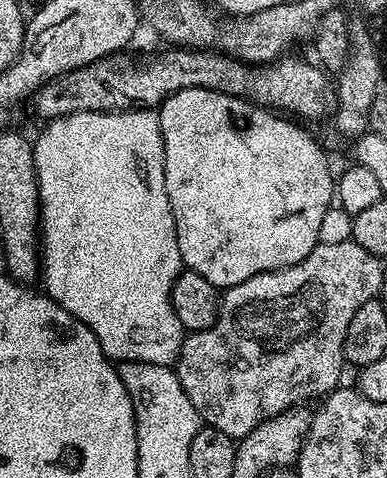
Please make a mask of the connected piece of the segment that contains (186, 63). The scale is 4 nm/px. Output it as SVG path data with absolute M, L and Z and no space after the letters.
M175 47L167 51L169 52L145 63L135 63L123 53L95 60L84 68L77 68L41 85L31 98L31 106L33 105L36 115L43 118L43 121L50 121L65 117L68 113L81 113L83 110L110 113L137 108L153 109L180 90L203 88L231 94L232 97L244 97L264 108L289 111L305 119L328 118L336 110L336 92L328 74L320 66L297 59L293 57L295 55L286 55L272 63L253 66L220 51L194 50L188 47Z

